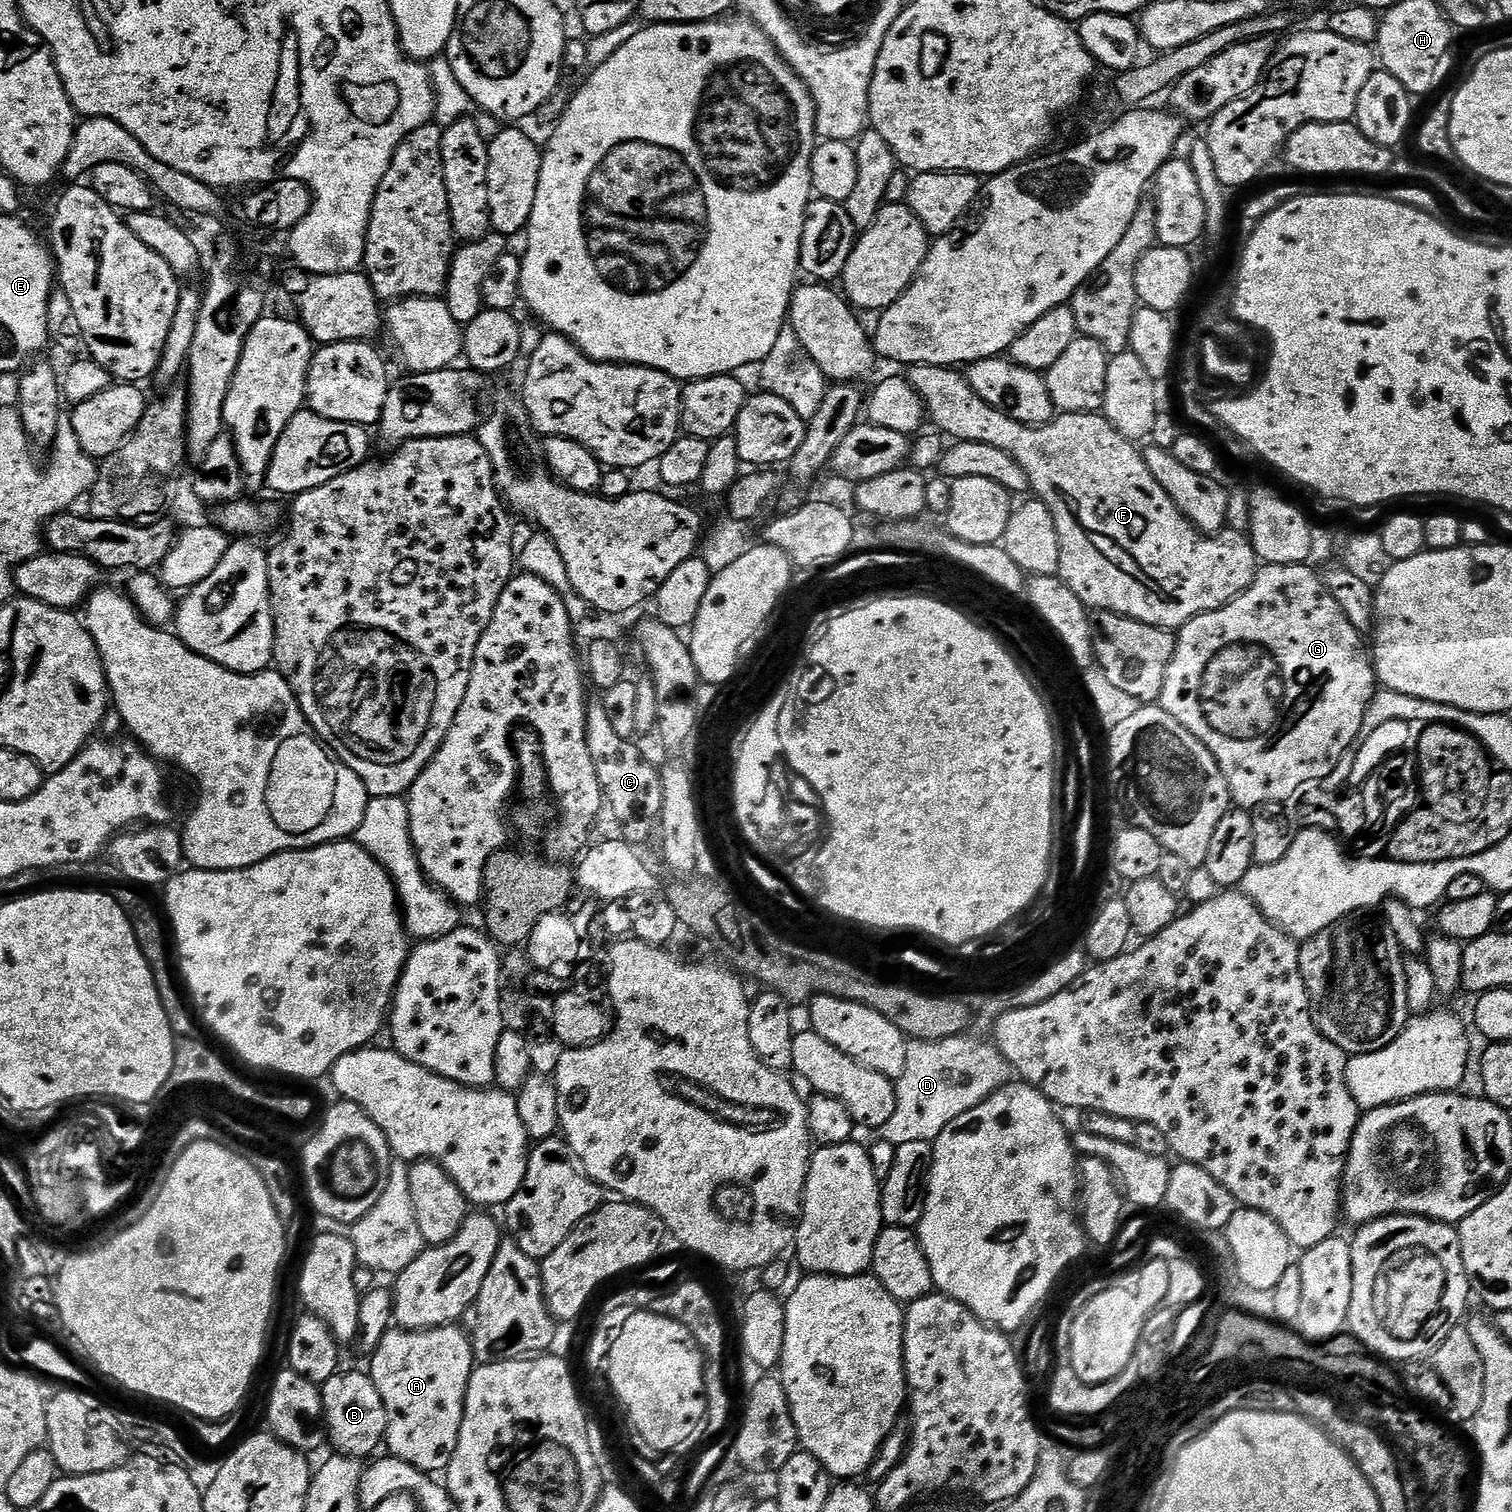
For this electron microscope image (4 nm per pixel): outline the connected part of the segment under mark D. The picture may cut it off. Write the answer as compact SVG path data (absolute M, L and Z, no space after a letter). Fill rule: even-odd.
M961 1034L945 1040L913 1040L909 1039L906 1050L906 1070L902 1070L896 1085L896 1106L894 1114L878 1129L879 1139L891 1144L902 1142L935 1141L954 1118L962 1118L966 1110L974 1110L986 1098L990 1098L998 1089L1009 1083L1010 1069L1008 1059L996 1049L995 1043L975 1040L972 1034Z

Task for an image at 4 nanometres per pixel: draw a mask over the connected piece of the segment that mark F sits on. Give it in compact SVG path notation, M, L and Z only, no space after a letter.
M913 364L907 369L906 378L920 395L920 401L924 404L927 419L931 423L933 420L937 424L933 425L945 437L951 438L953 436L951 439L956 442L965 440L966 442L986 442L986 446L998 446L998 450L1006 450L1006 454L1010 454L1010 458L1014 458L1014 462L1018 462L1018 466L1022 466L1022 470L1026 470L1031 495L1035 499L1041 500L1050 510L1050 514L1054 514L1054 526L1058 526L1058 562L1060 563L1058 576L1081 599L1087 609L1110 610L1116 612L1119 616L1134 618L1138 622L1146 622L1150 626L1179 630L1193 620L1195 616L1201 616L1204 612L1213 612L1223 604L1230 603L1235 596L1241 596L1252 585L1252 579L1256 577L1258 571L1258 561L1256 551L1252 548L1251 539L1245 533L1231 530L1215 534L1199 532L1180 513L1178 506L1174 506L1174 502L1170 502L1170 494L1166 494L1166 490L1162 490L1162 486L1158 486L1158 482L1154 482L1154 474L1150 474L1150 470L1146 470L1146 462L1141 449L1133 441L1126 439L1118 430L1114 430L1112 423L1102 414L1095 412L1066 412L1057 415L1049 424L1033 426L1018 422L1014 418L1002 414L1002 410L982 402L982 398L978 398L978 394L974 394L974 390L968 385L967 375L955 367L943 368L942 366L930 366L929 364Z

